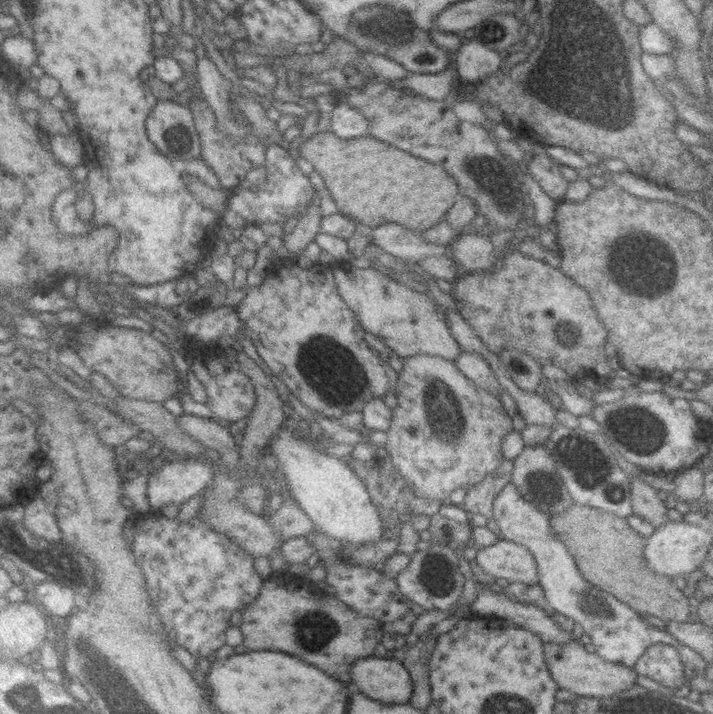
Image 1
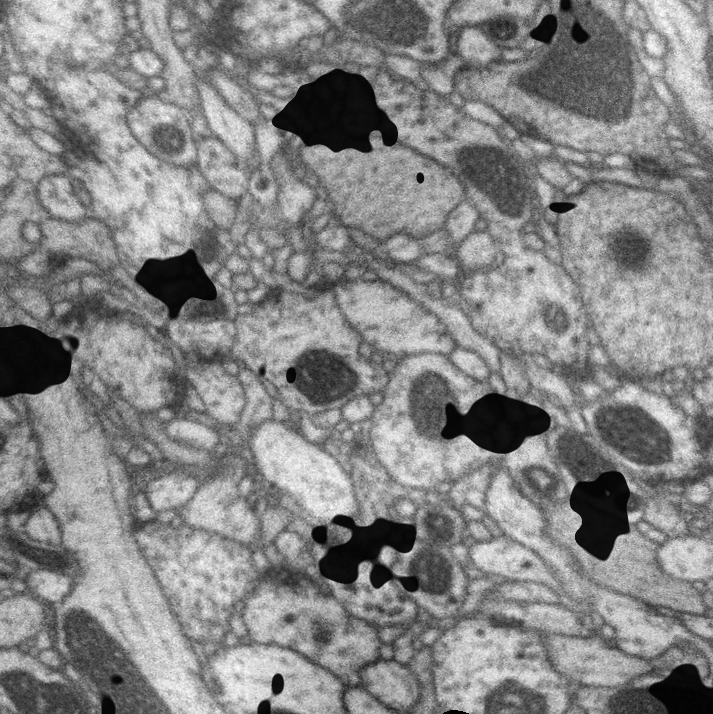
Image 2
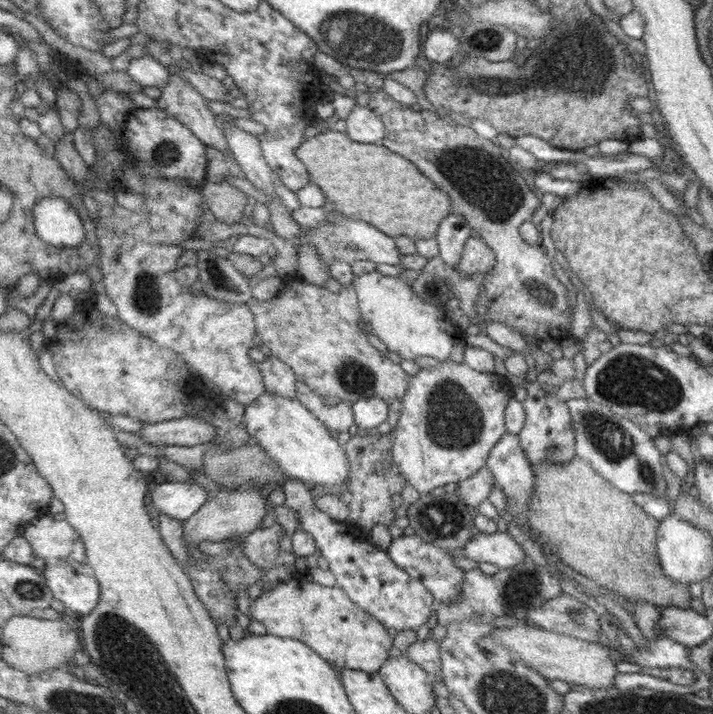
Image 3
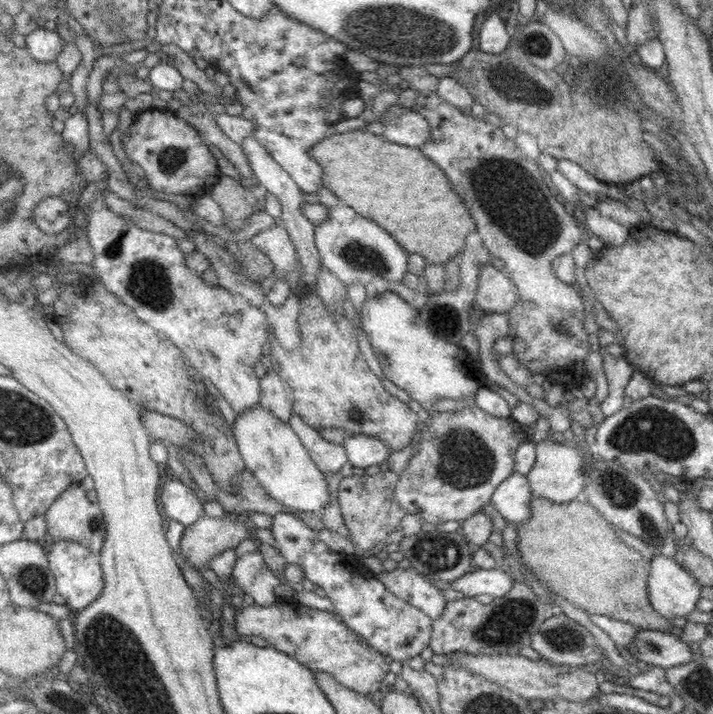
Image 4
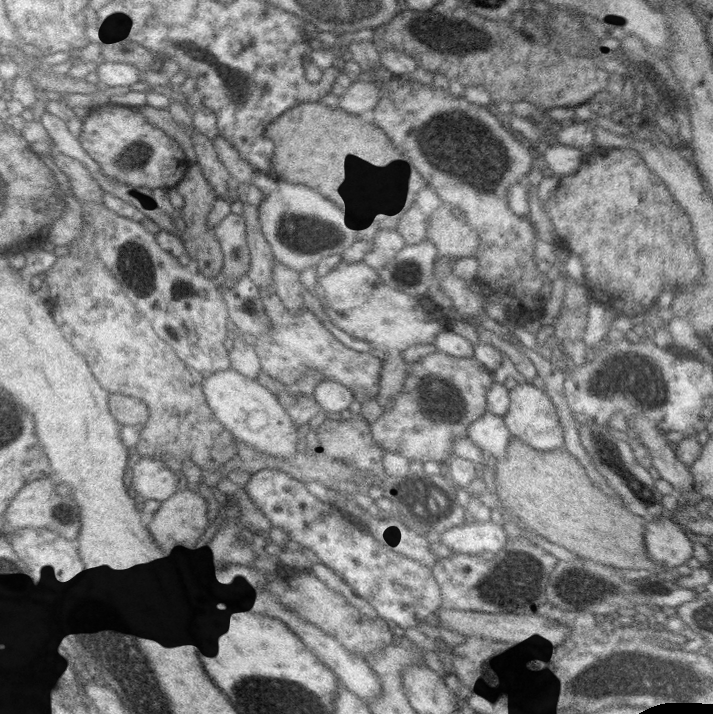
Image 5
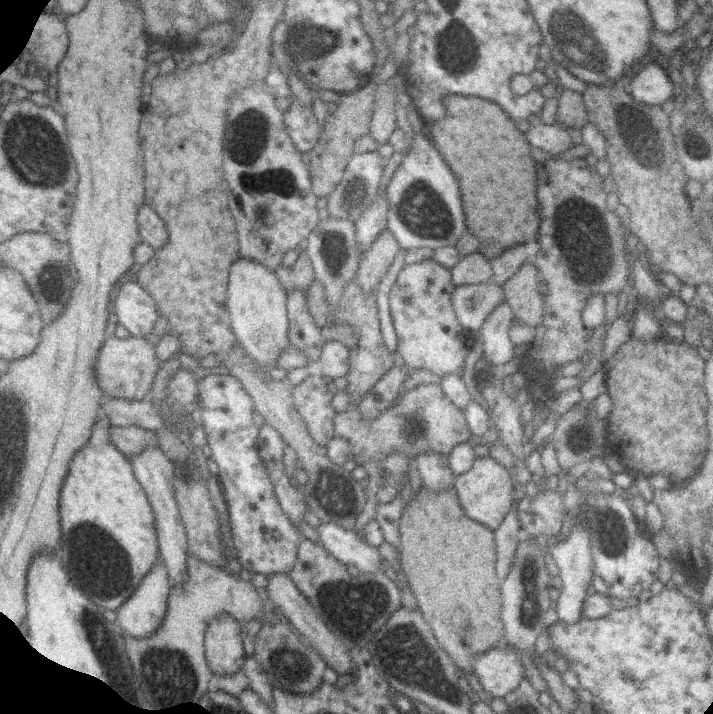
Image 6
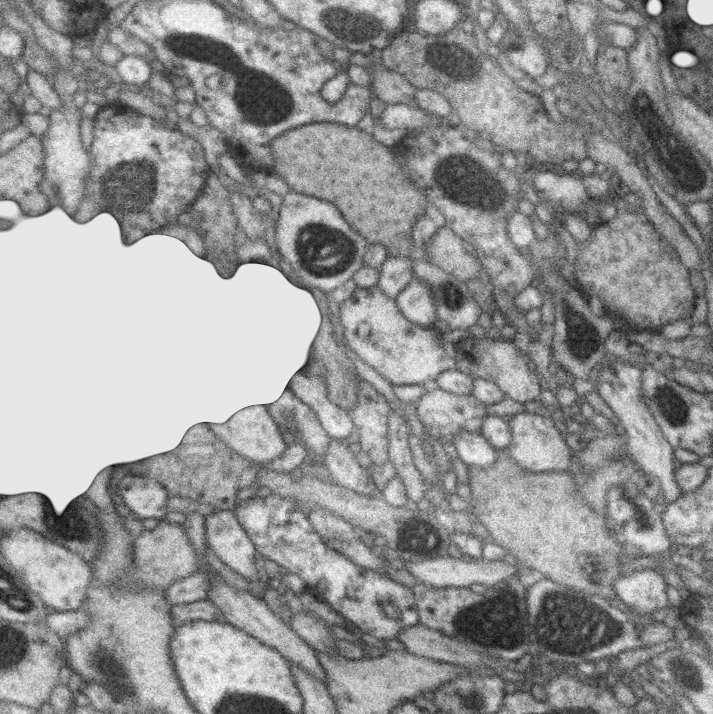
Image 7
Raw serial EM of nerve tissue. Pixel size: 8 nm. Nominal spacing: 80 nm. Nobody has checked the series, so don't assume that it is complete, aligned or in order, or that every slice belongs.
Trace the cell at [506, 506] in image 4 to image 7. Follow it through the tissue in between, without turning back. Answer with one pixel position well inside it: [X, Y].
[472, 448]

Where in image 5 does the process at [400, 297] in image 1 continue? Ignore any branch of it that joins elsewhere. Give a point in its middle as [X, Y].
[387, 319]

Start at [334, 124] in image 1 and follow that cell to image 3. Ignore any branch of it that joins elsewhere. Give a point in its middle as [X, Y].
[362, 126]

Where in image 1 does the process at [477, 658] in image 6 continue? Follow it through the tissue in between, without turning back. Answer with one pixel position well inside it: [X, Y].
[675, 551]

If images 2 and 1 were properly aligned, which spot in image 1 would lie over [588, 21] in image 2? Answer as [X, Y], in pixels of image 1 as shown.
[583, 19]

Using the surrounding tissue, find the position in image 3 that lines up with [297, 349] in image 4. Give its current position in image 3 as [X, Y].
[292, 332]

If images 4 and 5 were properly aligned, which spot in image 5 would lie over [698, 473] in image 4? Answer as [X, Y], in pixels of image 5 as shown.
[673, 428]

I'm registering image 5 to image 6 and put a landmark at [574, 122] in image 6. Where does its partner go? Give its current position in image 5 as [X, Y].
[378, 66]

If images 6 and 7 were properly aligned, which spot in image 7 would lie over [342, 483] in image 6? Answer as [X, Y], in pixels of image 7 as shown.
[415, 520]

